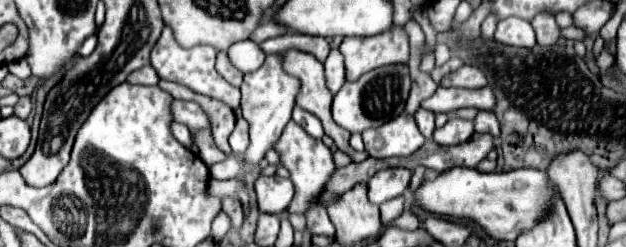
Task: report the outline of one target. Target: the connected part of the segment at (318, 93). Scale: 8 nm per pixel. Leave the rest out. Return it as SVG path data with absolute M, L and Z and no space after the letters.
M286 50L286 52L284 52L284 68L286 68L286 72L290 72L290 74L296 76L296 78L300 78L300 82L302 82L302 90L300 90L300 94L298 94L298 98L296 98L296 104L298 104L300 108L312 112L312 114L322 122L324 132L330 134L330 138L334 140L334 144L336 144L338 150L346 152L346 154L352 158L352 162L362 162L368 154L366 154L366 152L352 152L352 148L350 148L350 144L348 144L348 140L350 140L350 132L346 132L342 126L334 124L334 120L332 120L332 114L330 114L332 92L326 88L324 66L322 66L312 54L298 52L298 50Z

